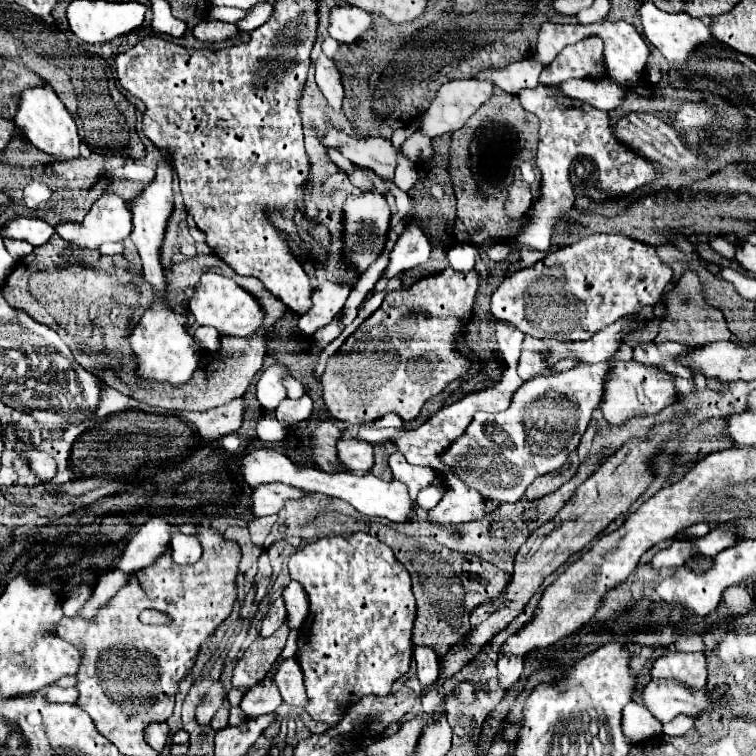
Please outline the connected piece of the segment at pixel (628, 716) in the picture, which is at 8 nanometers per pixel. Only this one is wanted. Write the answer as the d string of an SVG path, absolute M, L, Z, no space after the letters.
M629 702L623 708L623 730L629 738L643 742L651 740L661 734L661 724L657 724L657 718L645 710L643 704L639 702Z

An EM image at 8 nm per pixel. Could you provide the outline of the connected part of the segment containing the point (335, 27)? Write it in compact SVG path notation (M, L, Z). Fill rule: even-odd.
M333 6L329 10L329 36L337 42L351 44L371 26L371 16L355 6Z

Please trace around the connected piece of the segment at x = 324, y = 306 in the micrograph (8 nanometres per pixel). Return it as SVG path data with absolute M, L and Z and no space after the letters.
M325 282L319 290L313 292L313 306L307 314L299 318L299 330L305 336L313 336L321 328L325 328L343 308L351 288L337 282Z

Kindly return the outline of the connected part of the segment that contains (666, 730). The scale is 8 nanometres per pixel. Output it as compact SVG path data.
M677 716L677 718L673 718L671 722L667 722L665 726L663 726L663 734L667 734L667 736L683 736L691 726L693 726L693 718L689 718L689 716Z

